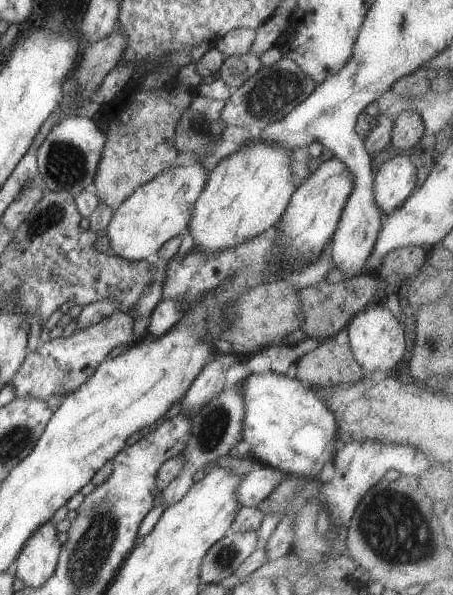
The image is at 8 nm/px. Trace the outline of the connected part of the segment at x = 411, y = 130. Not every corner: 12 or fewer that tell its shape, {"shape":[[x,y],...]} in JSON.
{"shape":[[402,112],[393,123],[390,150],[406,153],[423,138],[415,112]]}

